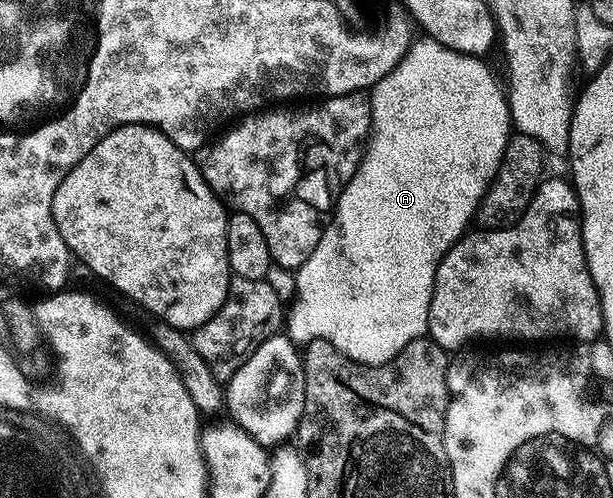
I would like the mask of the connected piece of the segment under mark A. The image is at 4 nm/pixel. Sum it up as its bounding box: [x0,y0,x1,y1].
[287,40,511,365]

